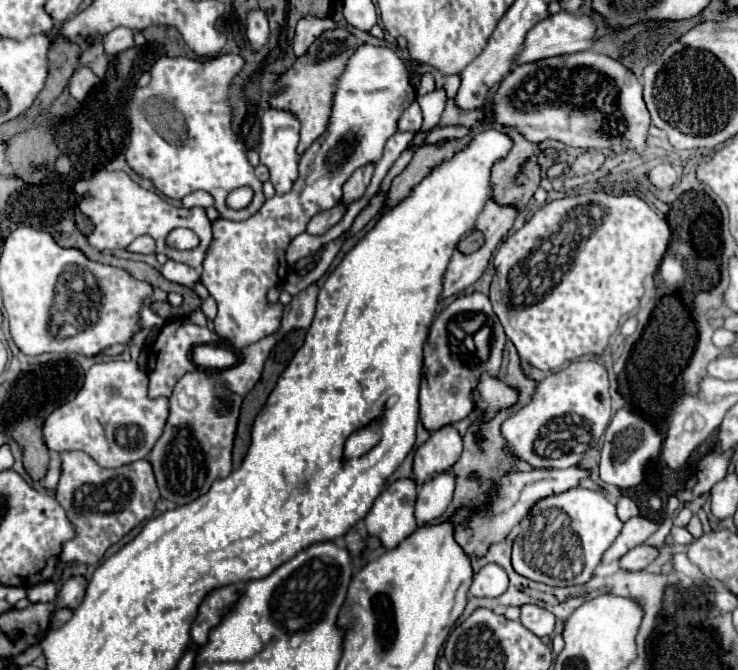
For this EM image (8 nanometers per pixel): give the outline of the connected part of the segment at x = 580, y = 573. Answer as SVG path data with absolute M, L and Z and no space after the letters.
M581 486L569 488L561 494L553 494L547 498L541 498L529 512L529 524L523 526L521 534L515 538L513 544L513 568L517 574L543 582L549 586L575 586L585 584L595 568L601 562L603 552L613 544L613 540L619 536L623 522L617 518L615 506L597 490L587 490Z

